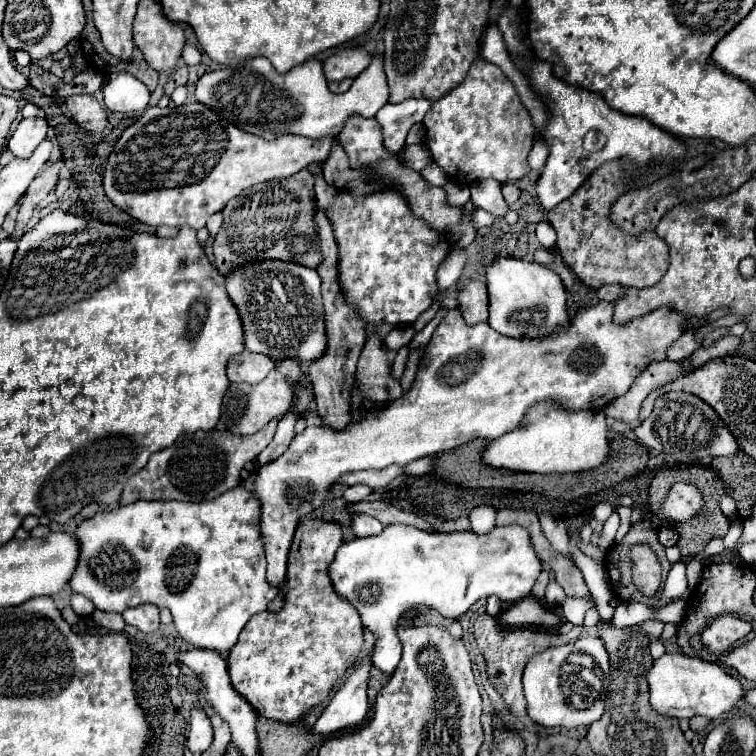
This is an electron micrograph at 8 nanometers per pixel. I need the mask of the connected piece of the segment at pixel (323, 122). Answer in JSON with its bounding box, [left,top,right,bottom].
[196,57,390,139]

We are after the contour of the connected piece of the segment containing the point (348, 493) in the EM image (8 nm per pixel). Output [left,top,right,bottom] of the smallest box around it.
[344,485,372,503]

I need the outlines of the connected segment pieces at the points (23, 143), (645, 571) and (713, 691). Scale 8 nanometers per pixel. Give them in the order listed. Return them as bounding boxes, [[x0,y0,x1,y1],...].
[[8,117,48,159],[630,543,662,597],[646,653,742,719]]

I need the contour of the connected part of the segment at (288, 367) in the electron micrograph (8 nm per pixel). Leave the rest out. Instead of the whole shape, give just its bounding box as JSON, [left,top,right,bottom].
[278,359,302,383]

